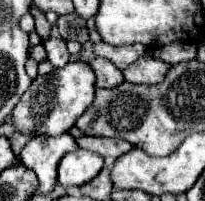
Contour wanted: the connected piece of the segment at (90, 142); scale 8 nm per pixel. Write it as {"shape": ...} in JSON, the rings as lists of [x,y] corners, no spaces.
{"shape":[[[84,135],[76,143],[82,149],[88,149],[88,151],[102,155],[104,159],[118,159],[132,149],[132,145],[124,139],[98,139],[98,137],[86,137]]]}

